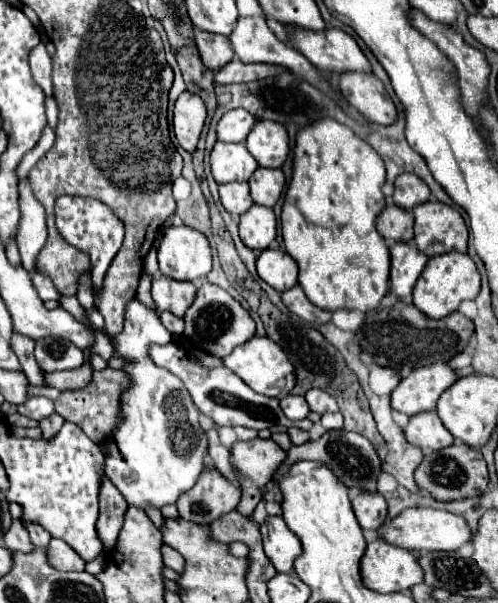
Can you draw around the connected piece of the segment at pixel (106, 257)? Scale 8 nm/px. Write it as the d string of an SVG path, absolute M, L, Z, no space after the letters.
M61 196L55 203L54 213L56 213L58 233L64 237L64 241L90 257L92 268L90 275L93 288L94 291L100 291L104 273L110 267L110 263L112 263L114 255L118 253L118 249L122 245L122 239L124 239L122 221L110 211L110 207L106 207L98 199L90 199L90 197Z

